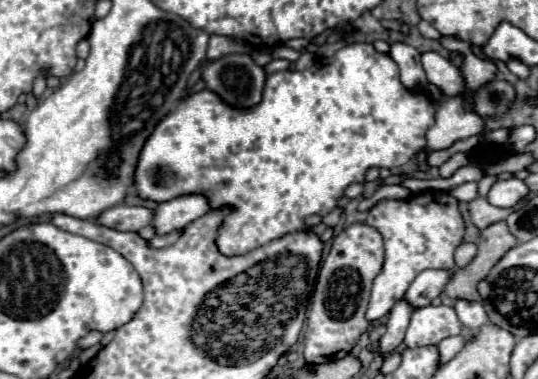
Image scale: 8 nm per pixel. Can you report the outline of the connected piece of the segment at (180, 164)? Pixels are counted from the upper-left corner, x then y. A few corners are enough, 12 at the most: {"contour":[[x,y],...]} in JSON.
{"contour":[[371,43],[203,89],[147,139],[145,199],[231,205],[243,255],[425,149],[435,103]]}

